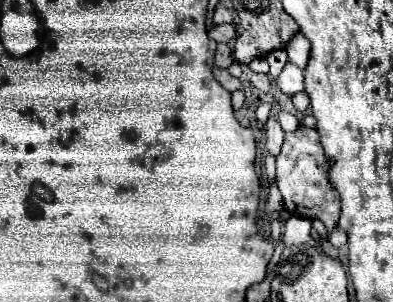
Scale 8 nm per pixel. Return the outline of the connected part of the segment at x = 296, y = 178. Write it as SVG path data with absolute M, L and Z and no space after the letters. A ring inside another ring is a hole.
M299 125L297 131L285 133L285 143L281 153L277 155L277 187L283 195L283 205L291 215L301 215L307 219L319 219L327 231L333 231L339 221L339 199L335 191L331 191L327 179L329 161L319 143L317 129L309 129Z

